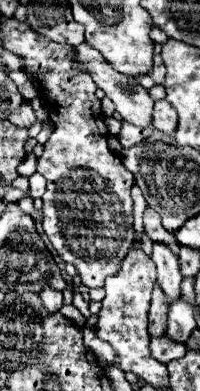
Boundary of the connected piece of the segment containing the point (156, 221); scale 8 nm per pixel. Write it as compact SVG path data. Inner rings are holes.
M146 207L146 213L144 213L144 227L146 227L146 235L148 235L154 243L164 243L166 237L170 235L170 233L160 225L160 217L156 217L156 211L154 211L154 209L148 209L148 207Z

